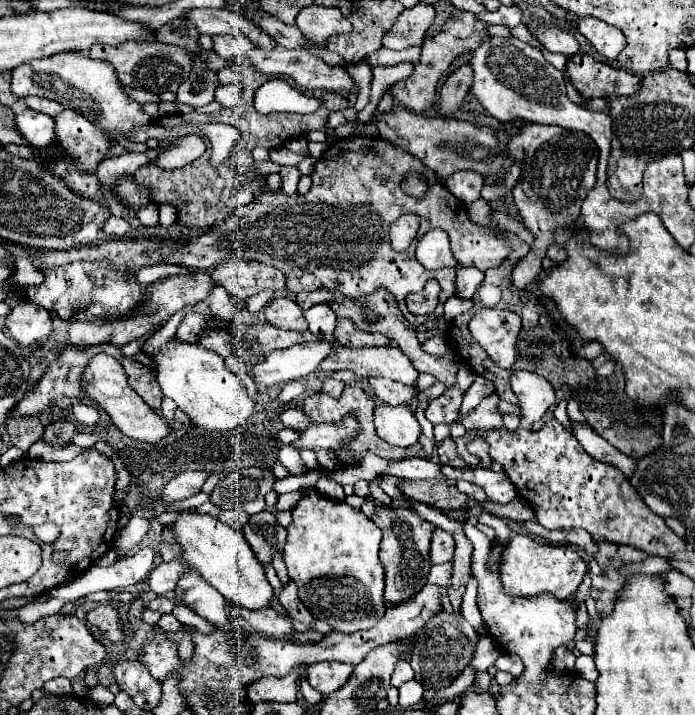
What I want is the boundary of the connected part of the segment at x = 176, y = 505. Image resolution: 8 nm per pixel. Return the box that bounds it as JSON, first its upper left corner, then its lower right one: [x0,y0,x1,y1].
[166,492,209,512]

